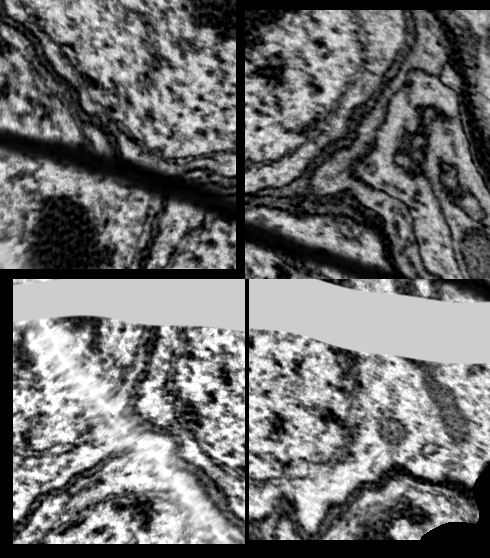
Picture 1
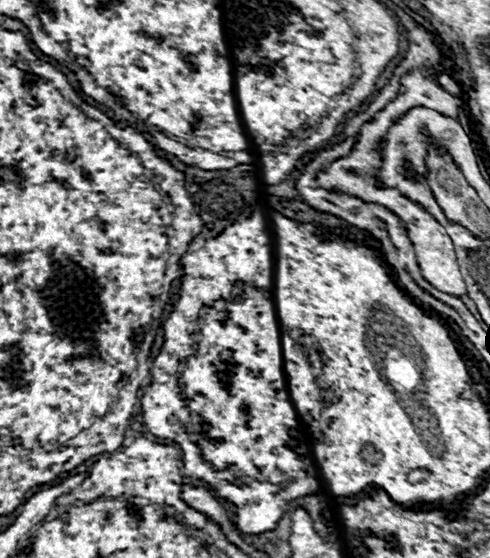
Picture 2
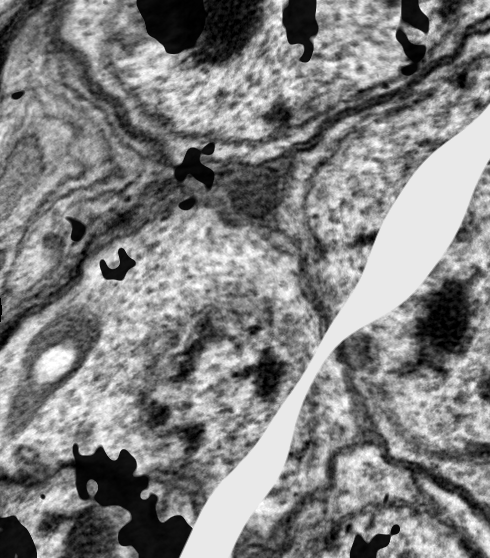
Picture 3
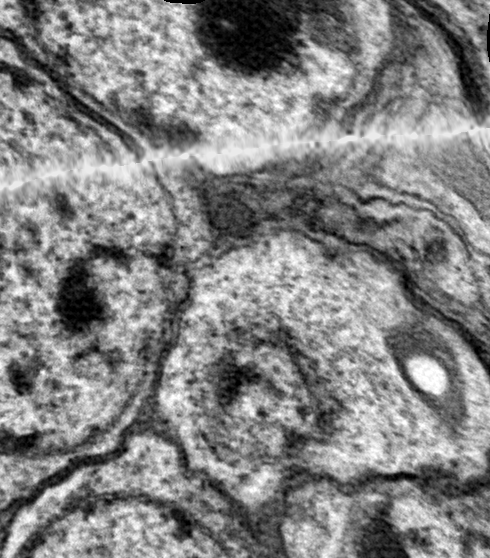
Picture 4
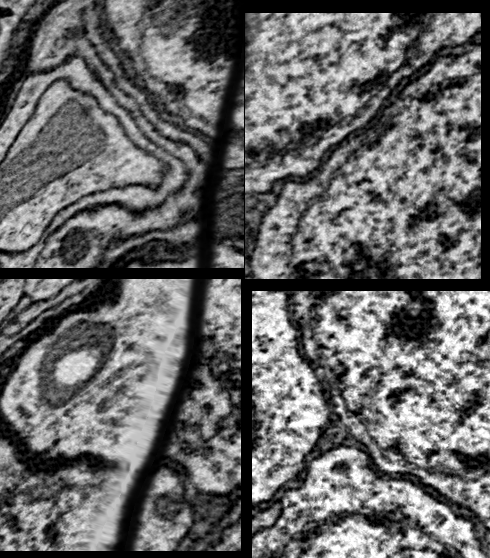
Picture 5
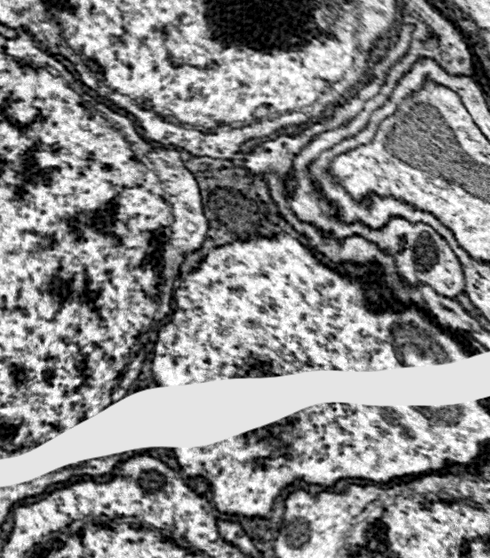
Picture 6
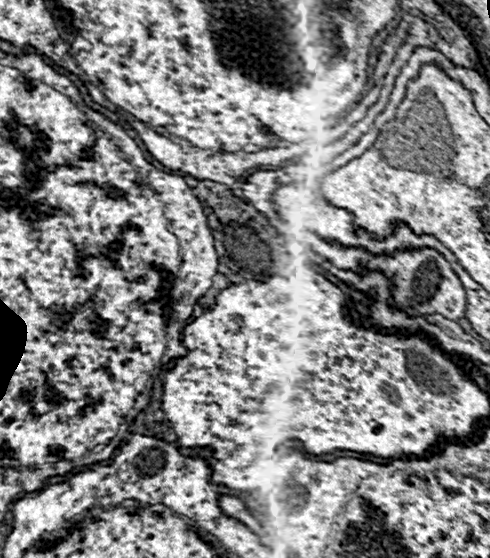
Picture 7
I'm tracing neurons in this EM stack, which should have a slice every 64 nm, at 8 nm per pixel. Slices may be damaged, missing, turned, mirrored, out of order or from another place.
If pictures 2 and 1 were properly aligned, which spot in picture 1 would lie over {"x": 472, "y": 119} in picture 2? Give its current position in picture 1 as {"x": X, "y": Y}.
{"x": 475, "y": 108}

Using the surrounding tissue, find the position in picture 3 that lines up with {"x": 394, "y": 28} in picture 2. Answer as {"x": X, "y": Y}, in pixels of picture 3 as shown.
{"x": 61, "y": 12}

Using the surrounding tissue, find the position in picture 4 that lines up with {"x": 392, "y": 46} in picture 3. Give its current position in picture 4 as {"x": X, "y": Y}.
{"x": 81, "y": 52}

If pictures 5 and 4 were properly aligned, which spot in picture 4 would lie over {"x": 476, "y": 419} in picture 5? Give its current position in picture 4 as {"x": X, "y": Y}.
{"x": 17, "y": 402}

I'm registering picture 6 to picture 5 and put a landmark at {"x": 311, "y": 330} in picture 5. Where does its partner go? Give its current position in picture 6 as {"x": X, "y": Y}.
{"x": 158, "y": 288}

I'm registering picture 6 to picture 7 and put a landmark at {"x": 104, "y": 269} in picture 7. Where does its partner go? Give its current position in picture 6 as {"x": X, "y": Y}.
{"x": 99, "y": 237}

